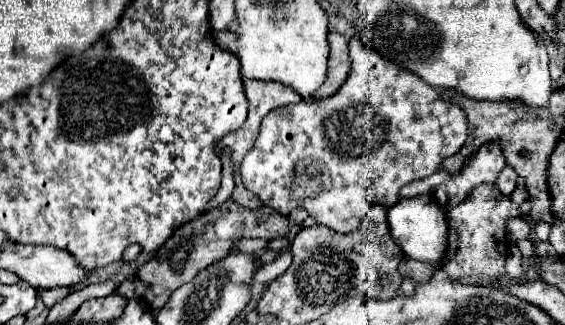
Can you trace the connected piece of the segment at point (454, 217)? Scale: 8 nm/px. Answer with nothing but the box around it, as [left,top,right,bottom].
[442,184,522,286]

